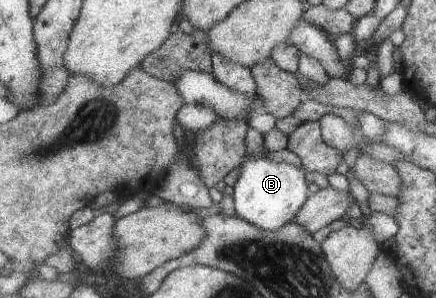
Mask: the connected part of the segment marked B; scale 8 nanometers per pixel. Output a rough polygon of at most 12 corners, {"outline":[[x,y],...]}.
{"outline":[[250,128],[250,158],[234,185],[236,215],[278,231],[310,192],[307,170],[260,157]]}

